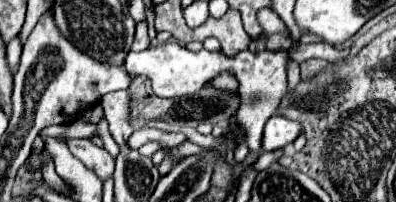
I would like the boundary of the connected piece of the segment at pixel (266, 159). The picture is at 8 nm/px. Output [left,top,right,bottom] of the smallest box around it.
[254,149,284,171]

